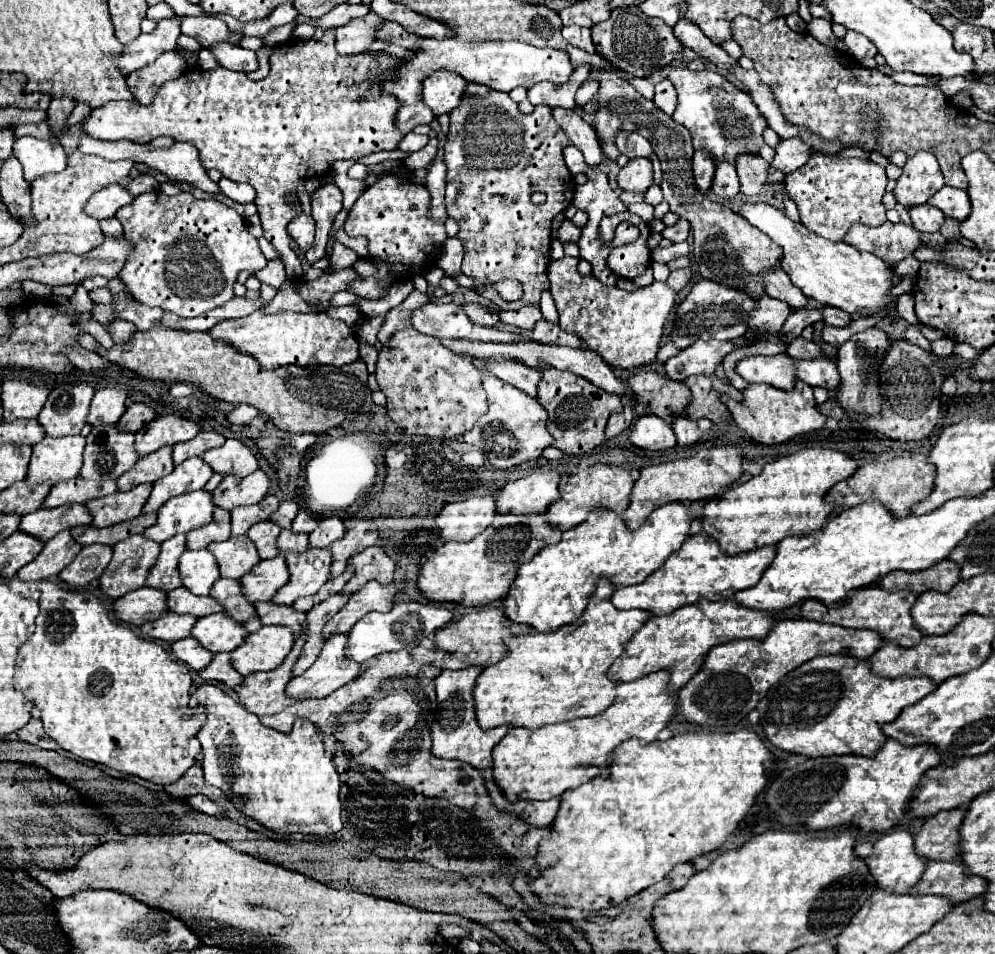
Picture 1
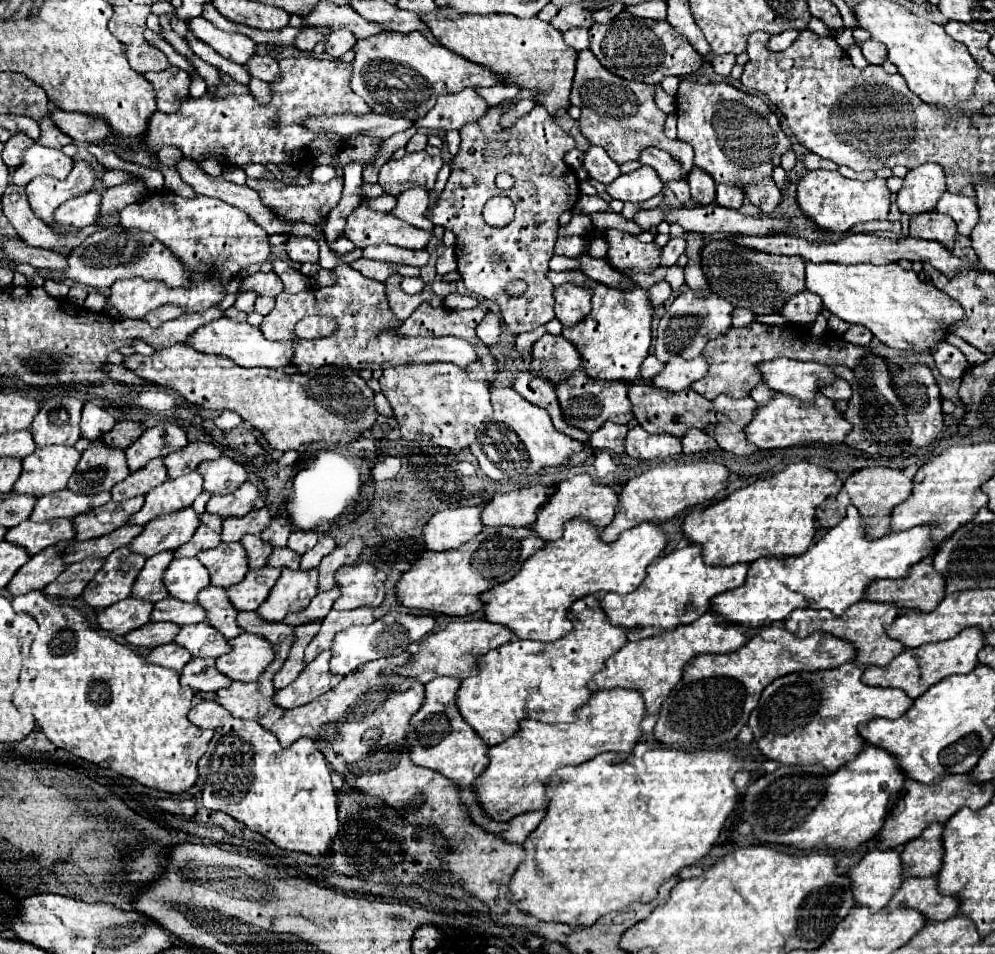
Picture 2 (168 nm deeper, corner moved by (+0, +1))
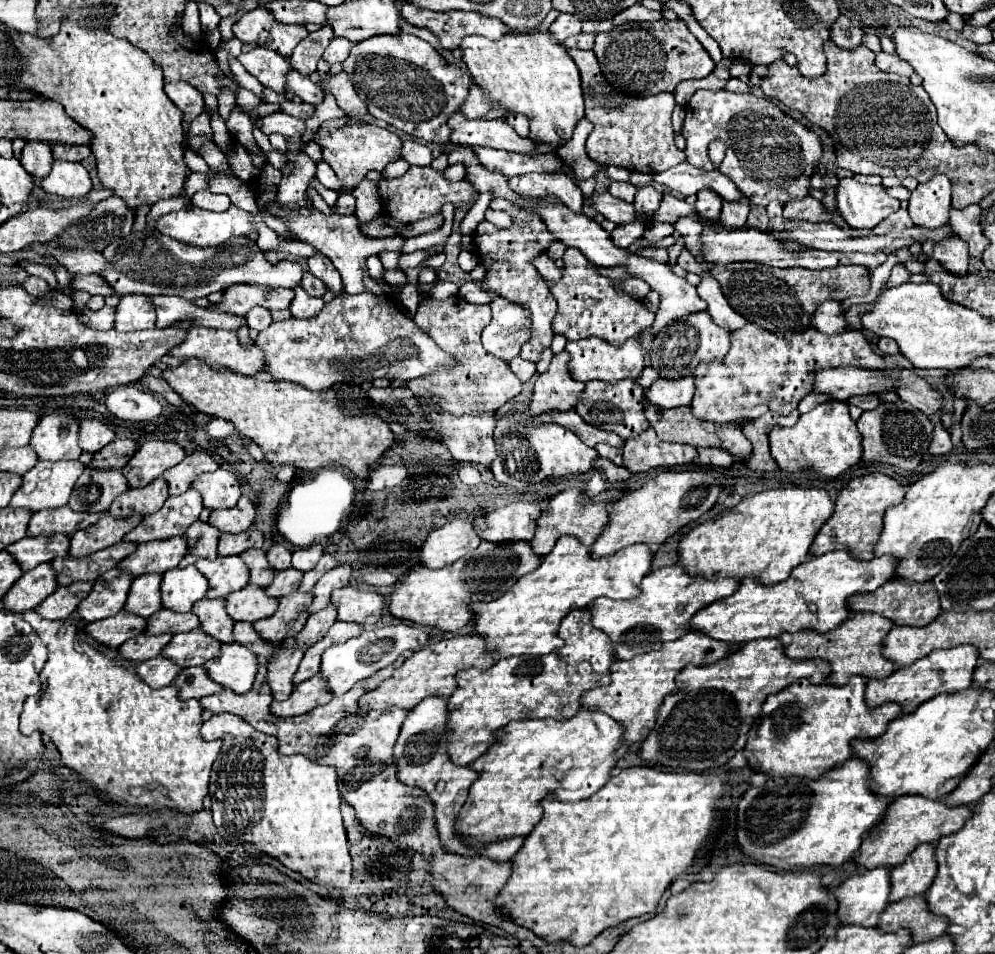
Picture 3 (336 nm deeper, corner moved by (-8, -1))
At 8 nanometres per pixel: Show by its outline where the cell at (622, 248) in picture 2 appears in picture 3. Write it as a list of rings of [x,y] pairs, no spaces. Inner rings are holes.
[[[644,248],[642,254],[644,258],[650,258],[650,260],[658,260],[658,262],[668,262],[668,250],[666,248]]]

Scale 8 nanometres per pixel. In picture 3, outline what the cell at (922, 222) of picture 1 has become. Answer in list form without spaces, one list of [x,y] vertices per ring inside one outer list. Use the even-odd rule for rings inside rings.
[[[950,236],[950,240],[942,240],[942,244],[930,244],[926,240],[922,244],[922,252],[930,258],[938,260],[948,272],[952,274],[966,274],[968,272],[968,248],[960,236]]]

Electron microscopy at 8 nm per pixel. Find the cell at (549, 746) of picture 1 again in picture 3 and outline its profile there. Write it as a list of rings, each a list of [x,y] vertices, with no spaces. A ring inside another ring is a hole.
[[[580,708],[576,716],[564,722],[552,718],[512,720],[500,730],[498,740],[478,760],[470,764],[474,770],[480,772],[480,778],[472,784],[468,800],[460,810],[458,822],[454,824],[456,832],[460,832],[466,838],[470,836],[484,842],[512,838],[512,836],[528,836],[528,832],[542,818],[540,800],[548,792],[556,792],[558,800],[578,802],[586,796],[592,796],[608,782],[610,772],[616,768],[616,762],[624,750],[622,740],[624,740],[624,726],[614,718],[606,716],[602,710],[592,710],[592,708]]]

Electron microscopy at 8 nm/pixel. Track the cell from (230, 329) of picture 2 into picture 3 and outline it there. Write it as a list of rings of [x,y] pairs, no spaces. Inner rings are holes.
[[[192,326],[188,330],[186,340],[178,348],[174,348],[170,354],[178,356],[178,358],[200,358],[212,368],[228,368],[228,370],[234,370],[234,372],[242,372],[246,376],[254,376],[254,374],[262,372],[264,366],[266,366],[266,352],[262,352],[262,348],[258,348],[254,342],[250,346],[244,346],[238,340],[236,332],[214,330],[214,328]]]

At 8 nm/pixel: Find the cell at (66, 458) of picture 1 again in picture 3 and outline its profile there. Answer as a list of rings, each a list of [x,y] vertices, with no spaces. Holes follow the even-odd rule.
[[[40,460],[22,478],[22,486],[14,492],[10,508],[28,508],[32,512],[46,508],[60,508],[68,504],[70,492],[82,474],[84,464],[80,460],[44,462]]]

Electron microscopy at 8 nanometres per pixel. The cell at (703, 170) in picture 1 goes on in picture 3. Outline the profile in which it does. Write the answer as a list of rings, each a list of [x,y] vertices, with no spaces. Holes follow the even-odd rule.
[[[704,188],[702,192],[698,192],[696,196],[698,196],[698,200],[694,204],[694,210],[704,220],[718,220],[720,208],[722,208],[722,200],[718,200],[718,196],[714,196],[714,192],[710,192],[708,188]]]

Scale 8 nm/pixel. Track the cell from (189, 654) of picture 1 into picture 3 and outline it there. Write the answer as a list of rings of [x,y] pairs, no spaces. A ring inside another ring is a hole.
[[[156,656],[146,662],[140,662],[136,666],[136,672],[152,688],[162,688],[162,686],[172,684],[182,670],[178,668],[178,664],[174,664],[174,660],[170,660],[166,656]]]

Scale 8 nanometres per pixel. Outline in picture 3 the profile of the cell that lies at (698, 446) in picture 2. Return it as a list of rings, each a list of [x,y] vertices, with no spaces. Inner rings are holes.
[[[700,448],[694,462],[706,464],[706,466],[728,468],[734,462],[734,456],[730,456],[730,452],[722,452],[722,448]]]

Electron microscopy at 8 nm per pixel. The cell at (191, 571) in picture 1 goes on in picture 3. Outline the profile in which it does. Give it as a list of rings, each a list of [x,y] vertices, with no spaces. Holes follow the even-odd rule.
[[[194,566],[172,568],[162,578],[162,606],[176,612],[190,612],[194,602],[208,592],[208,580]]]

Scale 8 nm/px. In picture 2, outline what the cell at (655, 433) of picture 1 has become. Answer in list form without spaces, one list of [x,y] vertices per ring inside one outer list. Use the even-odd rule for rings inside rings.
[[[634,424],[634,426],[630,426],[630,430],[624,438],[624,448],[630,458],[652,460],[652,458],[668,458],[668,456],[680,454],[682,442],[668,434],[650,436],[650,434],[646,434],[646,430],[642,430],[642,426]]]

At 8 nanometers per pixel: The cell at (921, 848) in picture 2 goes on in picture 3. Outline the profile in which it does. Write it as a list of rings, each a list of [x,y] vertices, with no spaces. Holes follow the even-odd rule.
[[[920,844],[904,864],[890,870],[890,902],[902,900],[906,896],[926,894],[938,872],[934,844]]]

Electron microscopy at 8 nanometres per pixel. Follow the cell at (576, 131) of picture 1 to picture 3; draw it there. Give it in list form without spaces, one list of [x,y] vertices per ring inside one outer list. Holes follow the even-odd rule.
[[[612,182],[608,186],[608,192],[620,200],[626,200],[626,202],[632,202],[634,200],[634,194],[636,194],[636,186],[632,186],[630,182]]]

